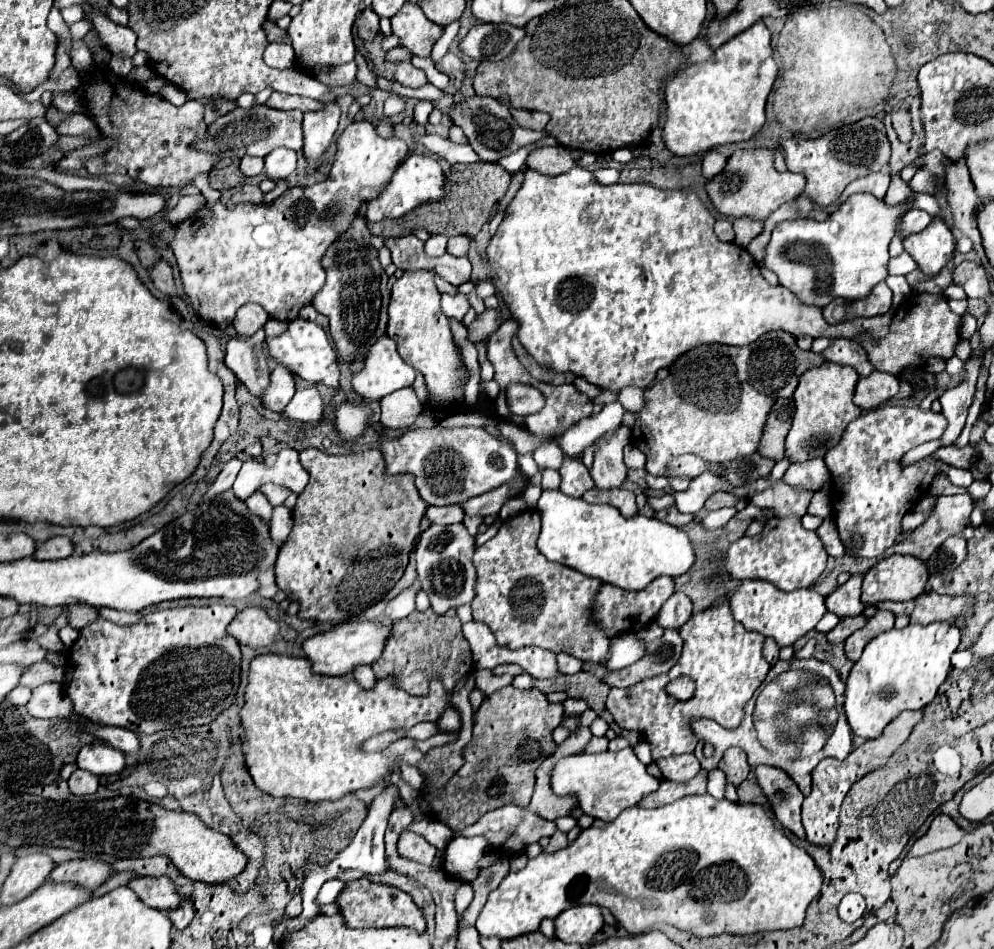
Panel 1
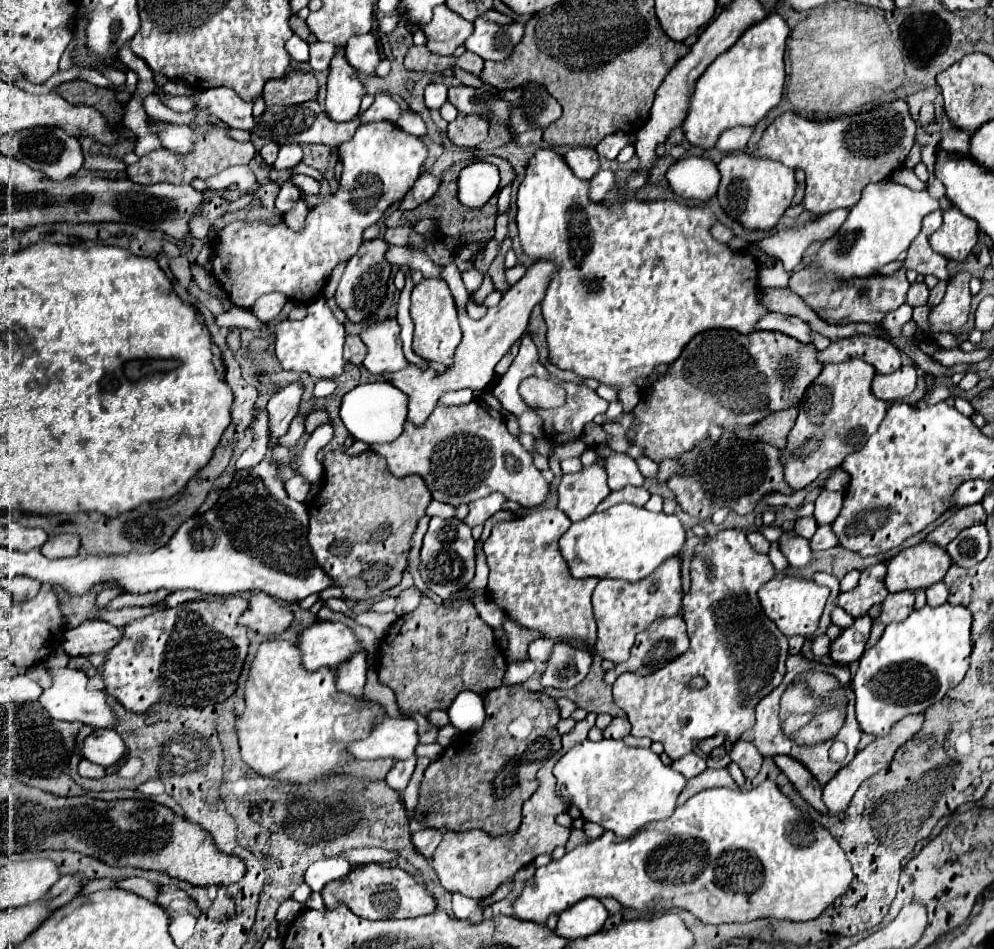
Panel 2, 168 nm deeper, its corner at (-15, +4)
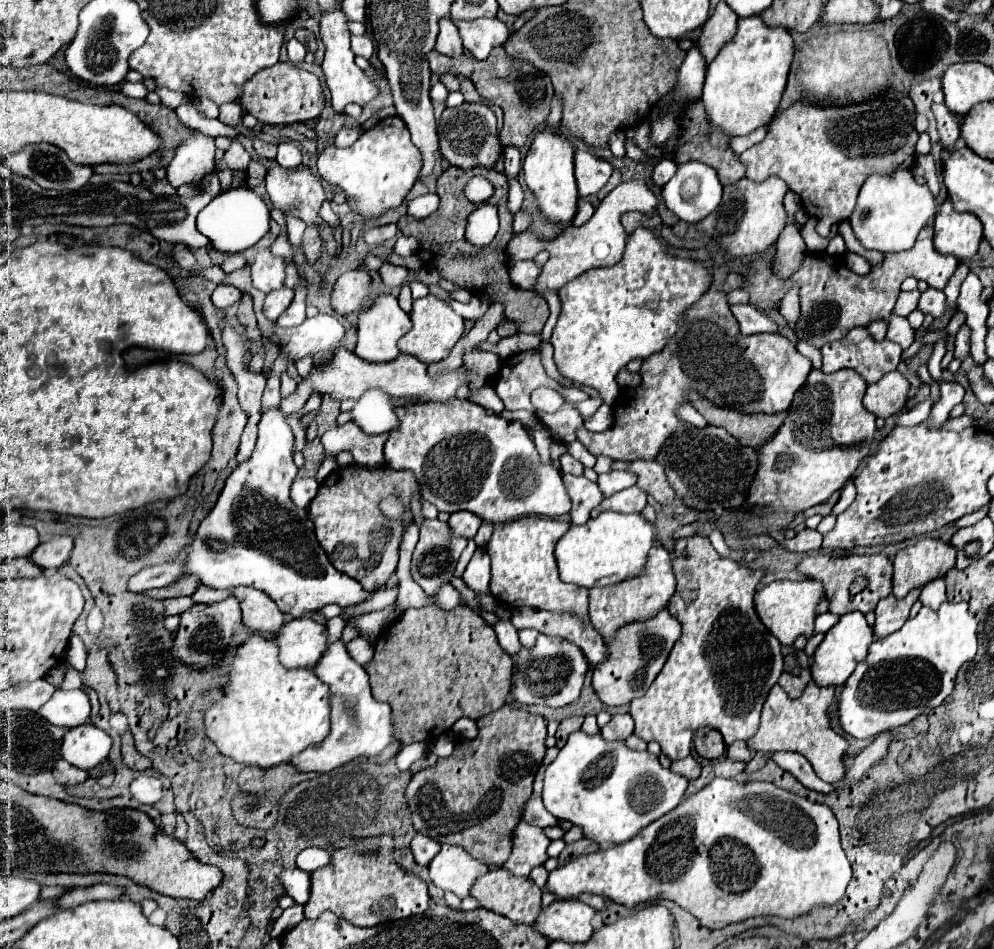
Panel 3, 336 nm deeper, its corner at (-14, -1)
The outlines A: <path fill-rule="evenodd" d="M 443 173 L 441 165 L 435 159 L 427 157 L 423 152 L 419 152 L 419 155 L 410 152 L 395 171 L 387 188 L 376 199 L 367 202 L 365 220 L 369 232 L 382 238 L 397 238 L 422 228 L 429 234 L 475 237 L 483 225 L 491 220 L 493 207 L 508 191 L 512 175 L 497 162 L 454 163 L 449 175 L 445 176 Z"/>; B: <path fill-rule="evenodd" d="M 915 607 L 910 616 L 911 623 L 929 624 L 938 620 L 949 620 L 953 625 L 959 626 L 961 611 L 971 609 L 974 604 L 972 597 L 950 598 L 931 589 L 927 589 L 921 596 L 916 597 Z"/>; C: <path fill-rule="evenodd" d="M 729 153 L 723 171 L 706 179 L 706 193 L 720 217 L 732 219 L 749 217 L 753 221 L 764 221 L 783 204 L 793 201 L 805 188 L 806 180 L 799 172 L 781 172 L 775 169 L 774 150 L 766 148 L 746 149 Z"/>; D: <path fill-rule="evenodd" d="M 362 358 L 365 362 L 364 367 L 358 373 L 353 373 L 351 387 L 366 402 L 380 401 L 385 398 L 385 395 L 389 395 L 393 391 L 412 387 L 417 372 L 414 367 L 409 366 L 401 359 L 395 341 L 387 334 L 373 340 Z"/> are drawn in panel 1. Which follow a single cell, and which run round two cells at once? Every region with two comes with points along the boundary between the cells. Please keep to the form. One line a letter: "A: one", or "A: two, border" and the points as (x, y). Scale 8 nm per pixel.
A: two, border (446, 176), (441, 198), (422, 202), (398, 217), (366, 221)
B: one
C: one
D: one

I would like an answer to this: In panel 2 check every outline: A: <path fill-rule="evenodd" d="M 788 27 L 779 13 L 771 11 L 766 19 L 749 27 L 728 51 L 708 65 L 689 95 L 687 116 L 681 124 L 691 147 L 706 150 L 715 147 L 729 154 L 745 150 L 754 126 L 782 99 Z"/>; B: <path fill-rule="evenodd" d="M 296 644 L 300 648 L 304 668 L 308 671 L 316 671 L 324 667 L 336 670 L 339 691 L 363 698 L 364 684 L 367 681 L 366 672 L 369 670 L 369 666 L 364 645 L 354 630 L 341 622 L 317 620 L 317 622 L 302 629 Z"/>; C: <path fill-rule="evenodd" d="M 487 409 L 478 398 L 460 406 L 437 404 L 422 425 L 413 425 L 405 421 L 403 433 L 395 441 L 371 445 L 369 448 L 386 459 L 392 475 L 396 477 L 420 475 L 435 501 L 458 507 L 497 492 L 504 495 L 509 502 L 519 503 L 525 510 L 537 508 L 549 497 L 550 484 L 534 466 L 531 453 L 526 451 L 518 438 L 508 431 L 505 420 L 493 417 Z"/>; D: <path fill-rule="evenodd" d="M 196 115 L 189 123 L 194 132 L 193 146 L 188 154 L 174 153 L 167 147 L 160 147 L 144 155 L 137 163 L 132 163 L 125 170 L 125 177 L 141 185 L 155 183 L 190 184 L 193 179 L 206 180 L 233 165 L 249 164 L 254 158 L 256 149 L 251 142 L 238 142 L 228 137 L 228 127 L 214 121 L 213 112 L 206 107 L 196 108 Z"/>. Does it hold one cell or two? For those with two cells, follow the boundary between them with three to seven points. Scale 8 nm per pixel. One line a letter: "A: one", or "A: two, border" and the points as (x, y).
A: two, border (753, 128), (751, 126), (735, 126), (727, 129), (717, 138), (715, 146)
B: two, border (364, 654), (354, 654), (336, 670)
C: one
D: one

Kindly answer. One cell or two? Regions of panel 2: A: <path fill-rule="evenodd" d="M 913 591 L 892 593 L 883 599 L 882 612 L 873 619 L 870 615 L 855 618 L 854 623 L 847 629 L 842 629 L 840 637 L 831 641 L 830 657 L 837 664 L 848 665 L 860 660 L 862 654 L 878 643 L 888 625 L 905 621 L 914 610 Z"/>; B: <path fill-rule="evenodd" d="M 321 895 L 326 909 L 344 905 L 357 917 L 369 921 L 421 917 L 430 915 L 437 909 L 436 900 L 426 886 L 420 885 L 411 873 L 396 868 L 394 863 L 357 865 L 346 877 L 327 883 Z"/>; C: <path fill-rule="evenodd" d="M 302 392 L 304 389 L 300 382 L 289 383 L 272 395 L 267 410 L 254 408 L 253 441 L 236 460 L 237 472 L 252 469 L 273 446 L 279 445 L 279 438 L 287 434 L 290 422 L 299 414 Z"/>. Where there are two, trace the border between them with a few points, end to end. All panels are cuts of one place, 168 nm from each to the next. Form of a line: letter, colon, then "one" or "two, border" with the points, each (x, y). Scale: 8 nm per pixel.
A: two, border (873, 619), (864, 645), (865, 650)
B: one
C: two, border (267, 410), (268, 446), (270, 448)

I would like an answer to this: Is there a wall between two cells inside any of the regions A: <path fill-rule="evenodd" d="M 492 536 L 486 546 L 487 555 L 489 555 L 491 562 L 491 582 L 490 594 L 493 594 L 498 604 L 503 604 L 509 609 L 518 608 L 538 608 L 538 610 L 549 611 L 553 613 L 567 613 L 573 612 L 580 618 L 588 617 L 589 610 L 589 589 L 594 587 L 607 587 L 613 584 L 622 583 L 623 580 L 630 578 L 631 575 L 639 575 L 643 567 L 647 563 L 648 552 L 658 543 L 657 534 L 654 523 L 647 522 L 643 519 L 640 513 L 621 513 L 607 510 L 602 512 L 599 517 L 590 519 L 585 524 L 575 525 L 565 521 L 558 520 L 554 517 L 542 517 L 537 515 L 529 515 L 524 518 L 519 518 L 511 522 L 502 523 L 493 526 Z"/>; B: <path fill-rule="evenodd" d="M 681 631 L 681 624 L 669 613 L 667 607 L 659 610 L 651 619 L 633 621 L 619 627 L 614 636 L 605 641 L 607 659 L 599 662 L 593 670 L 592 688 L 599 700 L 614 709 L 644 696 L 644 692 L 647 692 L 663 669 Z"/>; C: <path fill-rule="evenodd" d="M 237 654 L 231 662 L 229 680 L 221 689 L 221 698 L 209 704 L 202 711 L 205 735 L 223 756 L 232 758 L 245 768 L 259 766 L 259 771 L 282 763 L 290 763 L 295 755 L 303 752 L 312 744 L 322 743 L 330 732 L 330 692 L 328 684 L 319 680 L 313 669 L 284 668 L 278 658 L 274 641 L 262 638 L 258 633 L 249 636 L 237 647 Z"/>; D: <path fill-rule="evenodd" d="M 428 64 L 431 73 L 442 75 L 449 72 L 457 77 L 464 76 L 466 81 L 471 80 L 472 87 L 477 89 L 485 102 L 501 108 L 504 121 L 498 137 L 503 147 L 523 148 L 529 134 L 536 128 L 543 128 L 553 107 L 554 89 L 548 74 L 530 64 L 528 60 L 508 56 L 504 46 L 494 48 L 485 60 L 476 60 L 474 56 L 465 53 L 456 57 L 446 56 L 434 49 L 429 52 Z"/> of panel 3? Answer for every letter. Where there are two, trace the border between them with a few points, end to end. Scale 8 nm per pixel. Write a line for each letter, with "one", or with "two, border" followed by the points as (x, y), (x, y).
A: two, border (570, 523), (553, 548), (558, 575), (568, 583), (588, 589)
B: one
C: one
D: one

